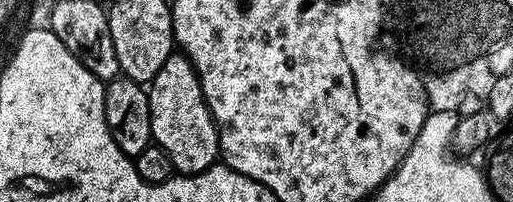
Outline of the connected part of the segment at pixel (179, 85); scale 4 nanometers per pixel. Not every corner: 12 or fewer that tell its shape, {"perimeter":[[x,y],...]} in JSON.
{"perimeter":[[184,54],[148,85],[153,143],[193,176],[218,163],[217,123]]}

